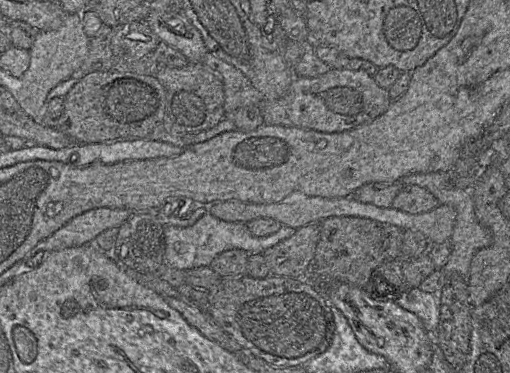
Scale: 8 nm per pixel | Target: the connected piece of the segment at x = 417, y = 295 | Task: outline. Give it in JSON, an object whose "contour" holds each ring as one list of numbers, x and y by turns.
{"contour":[[418,287,408,288,395,302,404,310,415,314,425,330,434,334,440,322,441,291,424,292]]}

